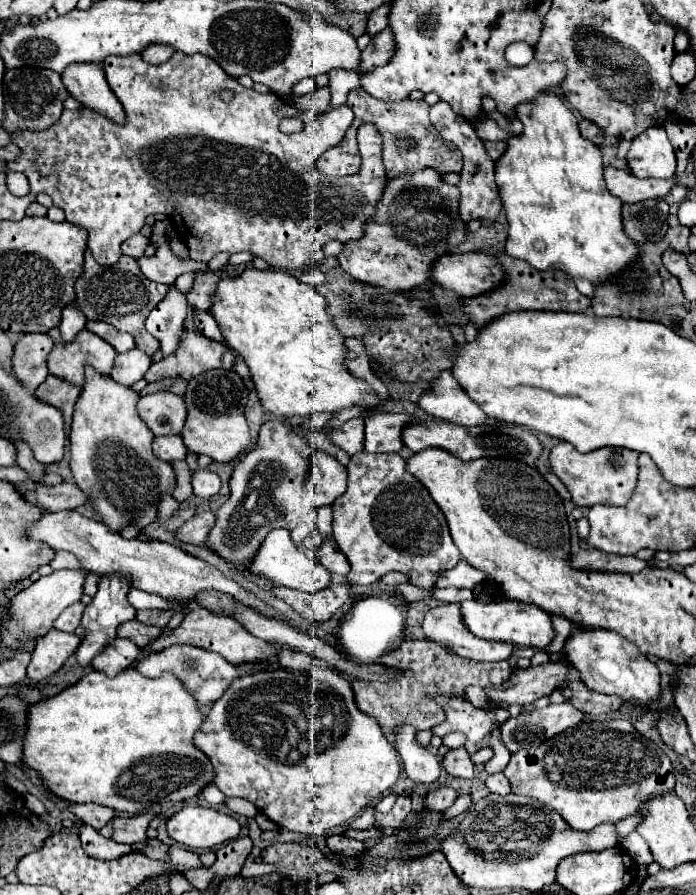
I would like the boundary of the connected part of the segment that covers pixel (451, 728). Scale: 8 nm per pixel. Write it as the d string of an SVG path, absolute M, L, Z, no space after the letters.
M438 696L436 702L446 712L446 720L432 730L436 736L462 732L470 742L480 744L494 732L494 728L500 728L510 718L508 710L498 708L498 712L486 712L486 708L474 708L470 702L462 702L458 698L446 700L446 696Z

